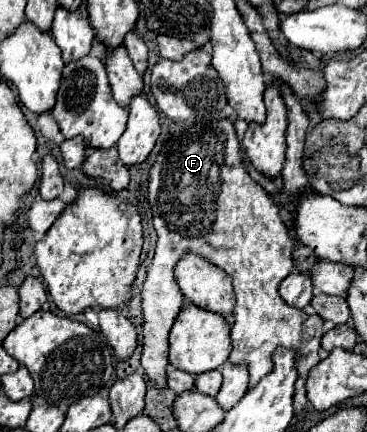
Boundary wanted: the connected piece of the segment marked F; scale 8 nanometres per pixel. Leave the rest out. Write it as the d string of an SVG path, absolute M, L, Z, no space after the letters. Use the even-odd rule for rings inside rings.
M209 119L211 123L193 123L185 125L183 129L177 129L171 133L169 139L165 139L161 151L157 153L157 159L153 167L149 169L149 205L153 209L153 227L157 227L157 247L153 263L147 269L147 279L143 285L143 355L141 355L141 367L145 373L145 379L153 383L155 389L167 387L167 355L169 355L169 331L171 325L185 305L185 297L175 281L175 265L185 253L195 253L207 259L209 263L223 269L235 287L237 305L235 305L235 321L231 327L231 343L233 351L229 361L231 363L247 363L249 375L251 375L251 387L253 383L259 383L261 377L271 373L273 369L273 351L277 347L295 349L297 353L297 371L299 379L295 383L295 413L299 415L303 411L303 405L307 403L305 397L305 381L309 371L319 363L319 347L323 337L323 319L319 315L307 315L301 309L293 309L287 303L283 303L279 291L279 283L293 271L293 239L289 237L289 231L285 223L281 221L279 207L269 199L267 191L247 173L241 157L241 143L237 139L235 127L229 119Z

